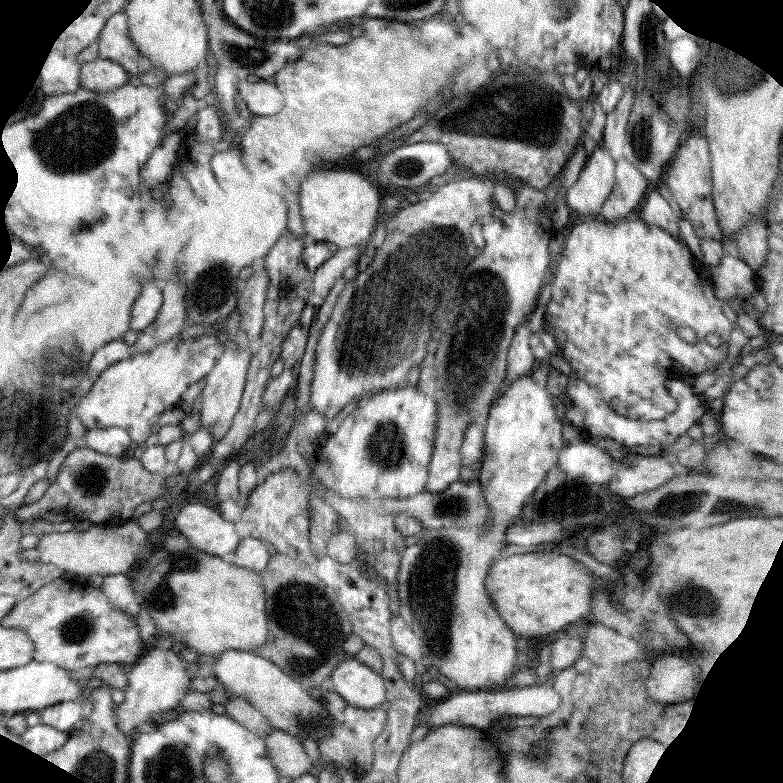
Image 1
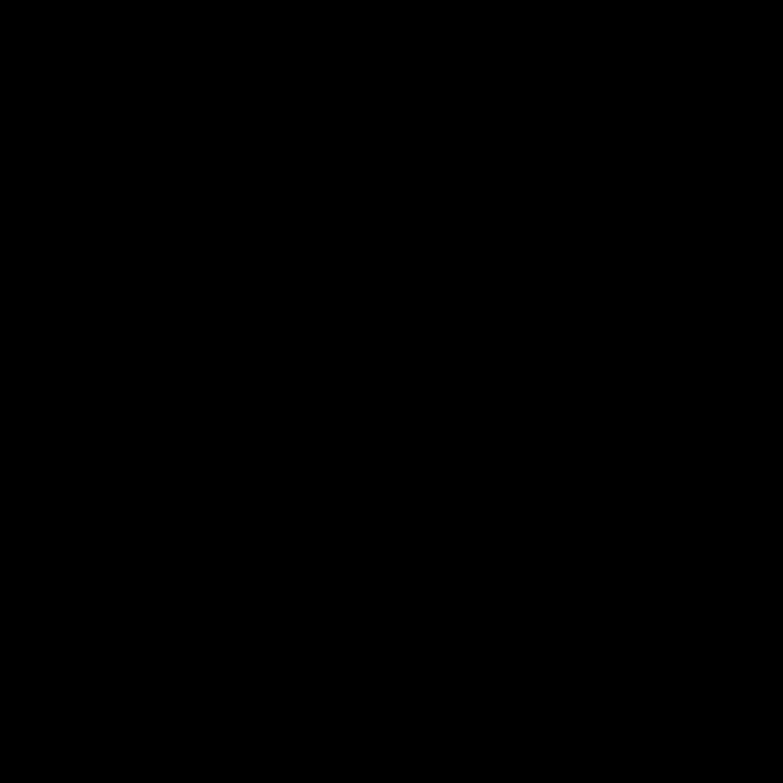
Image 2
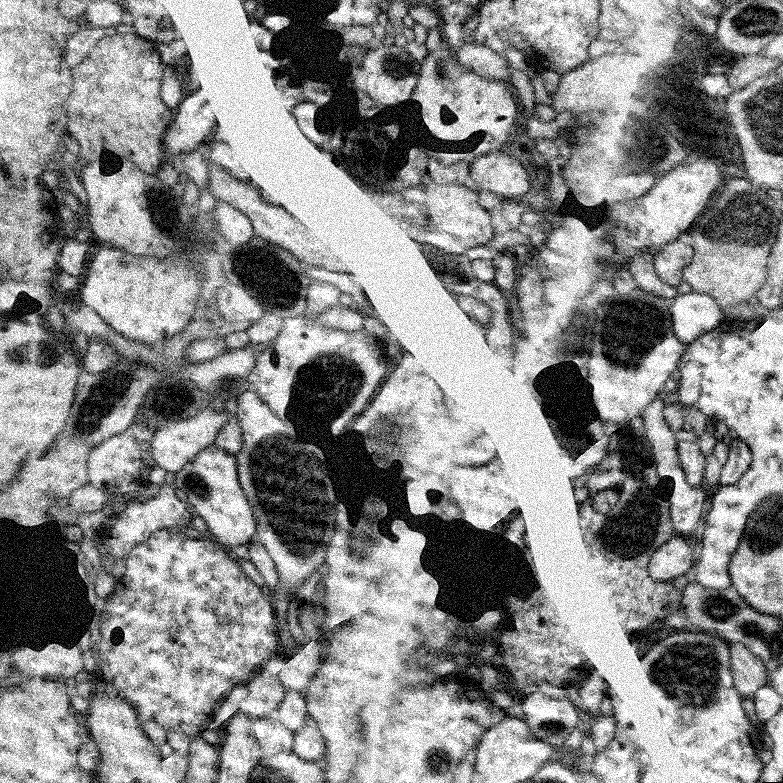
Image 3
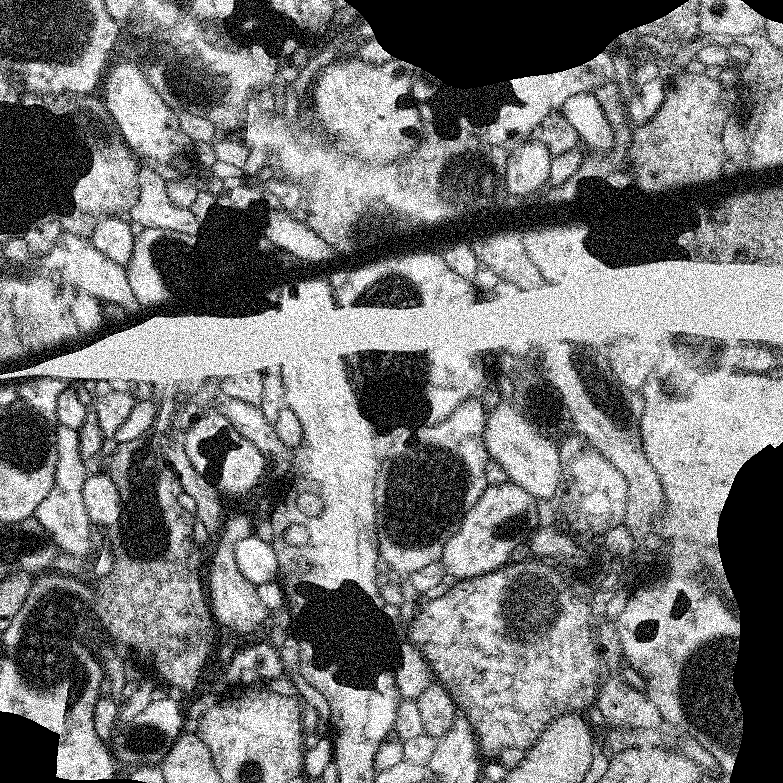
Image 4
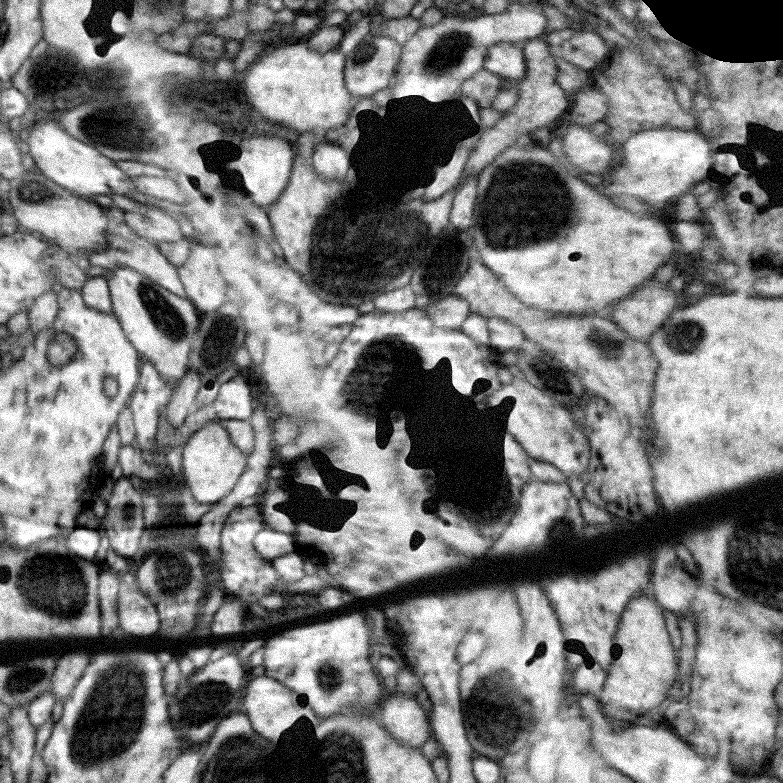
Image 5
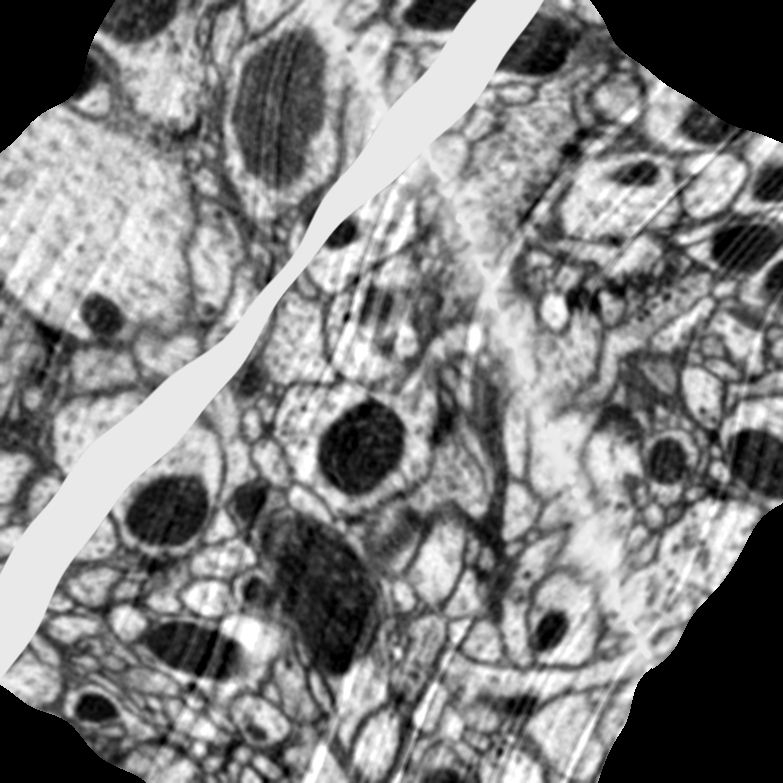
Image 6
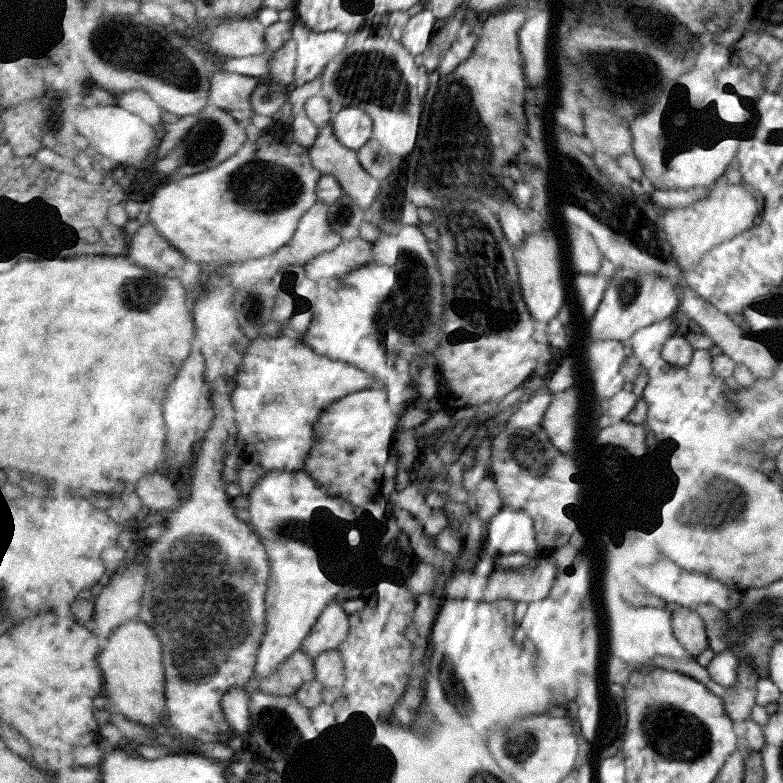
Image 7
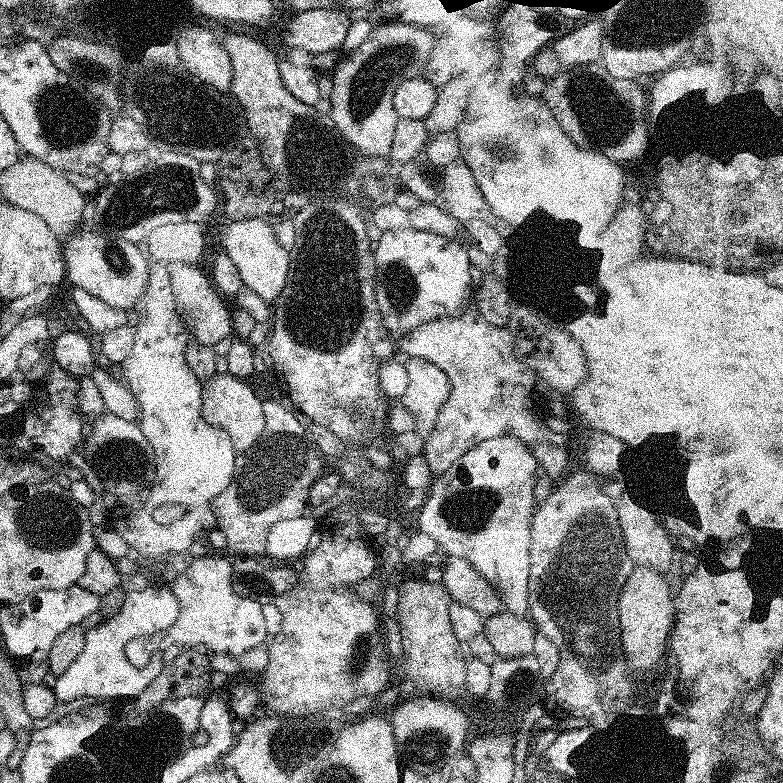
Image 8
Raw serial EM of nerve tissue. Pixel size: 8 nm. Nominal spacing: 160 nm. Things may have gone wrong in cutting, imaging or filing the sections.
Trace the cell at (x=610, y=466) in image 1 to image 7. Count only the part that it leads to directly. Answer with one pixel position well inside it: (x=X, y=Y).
(x=288, y=383)

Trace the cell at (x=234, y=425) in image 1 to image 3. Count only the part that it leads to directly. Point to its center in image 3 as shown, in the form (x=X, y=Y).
(x=559, y=625)

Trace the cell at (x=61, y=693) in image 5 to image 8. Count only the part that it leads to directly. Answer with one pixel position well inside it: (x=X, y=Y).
(x=65, y=646)

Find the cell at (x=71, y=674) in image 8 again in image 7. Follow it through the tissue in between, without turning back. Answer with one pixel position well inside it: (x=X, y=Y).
(x=635, y=637)

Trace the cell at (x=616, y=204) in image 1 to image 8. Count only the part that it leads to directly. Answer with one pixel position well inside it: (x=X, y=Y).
(x=511, y=637)

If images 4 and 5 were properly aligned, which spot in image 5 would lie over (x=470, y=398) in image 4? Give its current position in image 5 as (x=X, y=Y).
(x=487, y=398)

